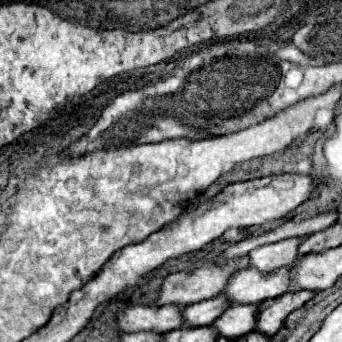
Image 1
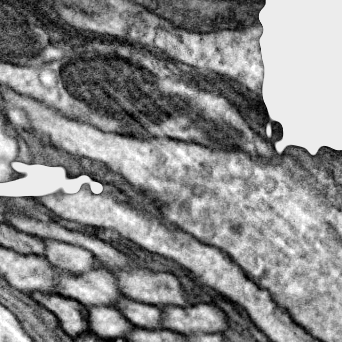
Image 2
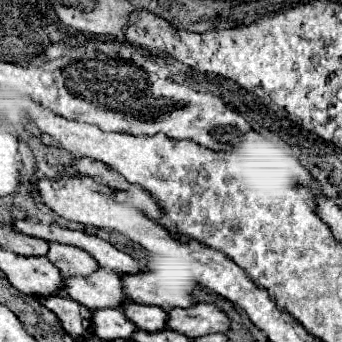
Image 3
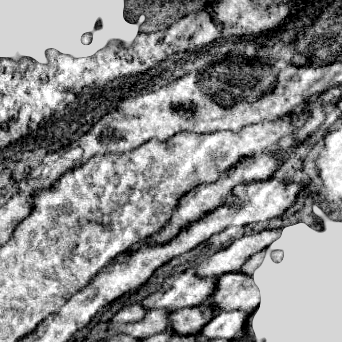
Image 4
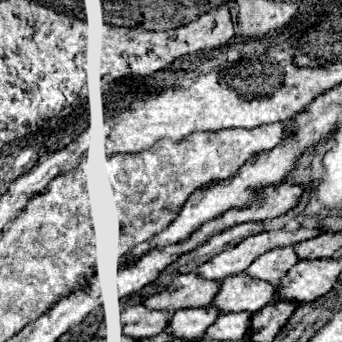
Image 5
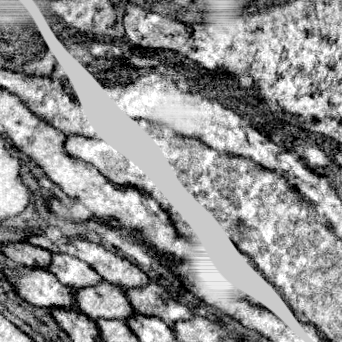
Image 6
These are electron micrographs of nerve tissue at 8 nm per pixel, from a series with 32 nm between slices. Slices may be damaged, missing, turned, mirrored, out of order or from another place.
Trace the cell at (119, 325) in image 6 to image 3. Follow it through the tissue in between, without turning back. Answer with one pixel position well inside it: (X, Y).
(111, 324)

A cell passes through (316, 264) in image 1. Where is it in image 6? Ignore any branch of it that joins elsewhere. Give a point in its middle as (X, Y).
(38, 288)

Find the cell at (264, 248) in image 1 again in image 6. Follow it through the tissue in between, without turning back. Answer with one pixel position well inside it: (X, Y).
(68, 270)

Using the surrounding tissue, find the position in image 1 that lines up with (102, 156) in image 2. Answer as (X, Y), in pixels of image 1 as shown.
(239, 156)

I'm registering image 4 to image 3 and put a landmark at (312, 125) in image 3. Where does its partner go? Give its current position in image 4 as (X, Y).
(29, 125)

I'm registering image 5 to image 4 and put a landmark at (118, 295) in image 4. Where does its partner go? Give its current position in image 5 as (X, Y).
(124, 294)

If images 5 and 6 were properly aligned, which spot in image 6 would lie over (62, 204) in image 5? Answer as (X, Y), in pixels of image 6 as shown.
(273, 198)

